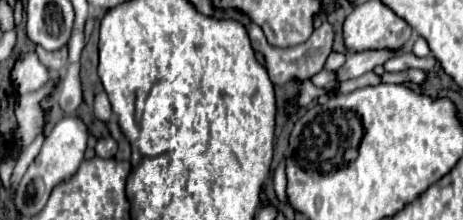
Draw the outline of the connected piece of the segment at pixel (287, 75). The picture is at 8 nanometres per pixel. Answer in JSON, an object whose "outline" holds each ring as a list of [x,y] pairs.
{"outline":[[[324,21],[322,27],[314,29],[314,33],[308,37],[308,41],[304,41],[300,45],[294,45],[294,47],[286,47],[286,49],[268,45],[264,33],[258,29],[256,23],[248,23],[246,31],[248,31],[248,37],[252,41],[252,47],[258,49],[264,55],[266,71],[270,75],[270,81],[276,83],[276,85],[282,85],[282,83],[290,81],[290,79],[310,79],[312,75],[322,71],[324,63],[326,63],[326,59],[328,59],[328,55],[332,51],[332,41],[334,41],[334,31],[332,31],[332,25],[328,21]]]}

